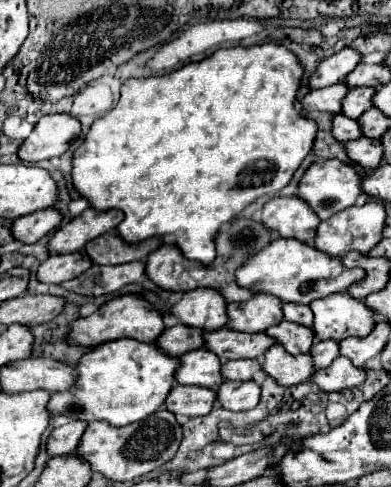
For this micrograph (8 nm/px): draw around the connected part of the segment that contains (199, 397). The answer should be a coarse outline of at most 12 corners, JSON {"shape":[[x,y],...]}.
{"shape":[[175,384],[165,400],[173,414],[205,416],[215,392]]}

